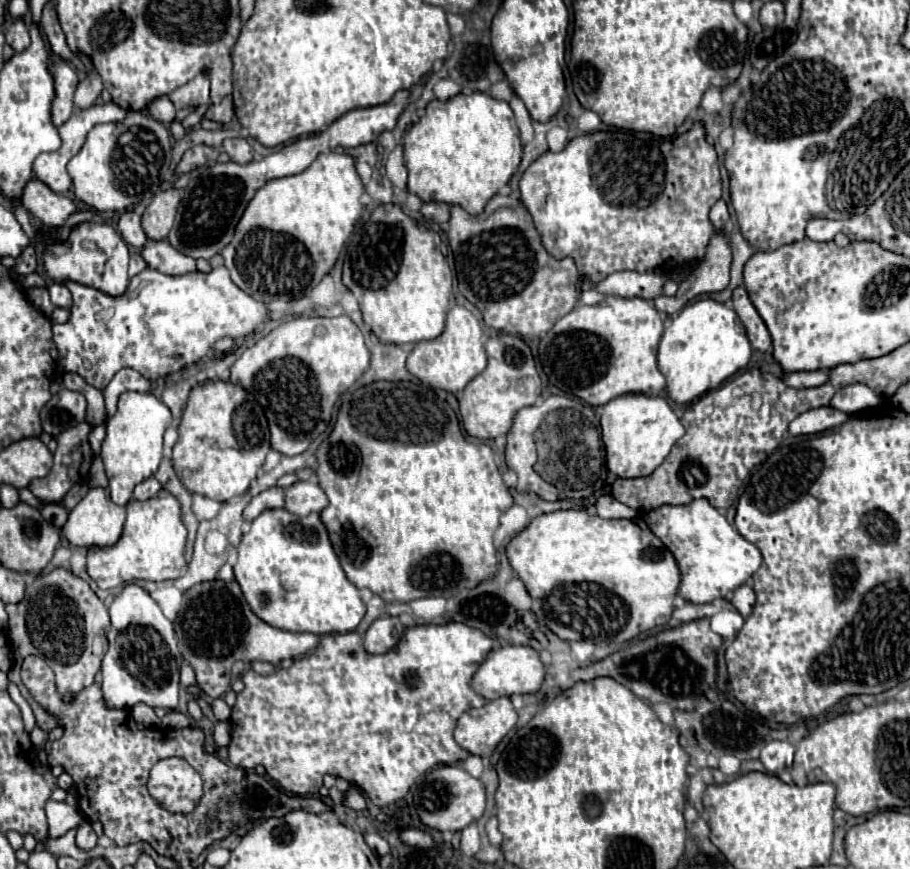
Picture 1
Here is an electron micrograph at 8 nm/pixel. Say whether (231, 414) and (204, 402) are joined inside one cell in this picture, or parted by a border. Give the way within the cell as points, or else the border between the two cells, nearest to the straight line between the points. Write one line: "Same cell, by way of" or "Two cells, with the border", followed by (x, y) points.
Same cell, by way of (215, 418)

